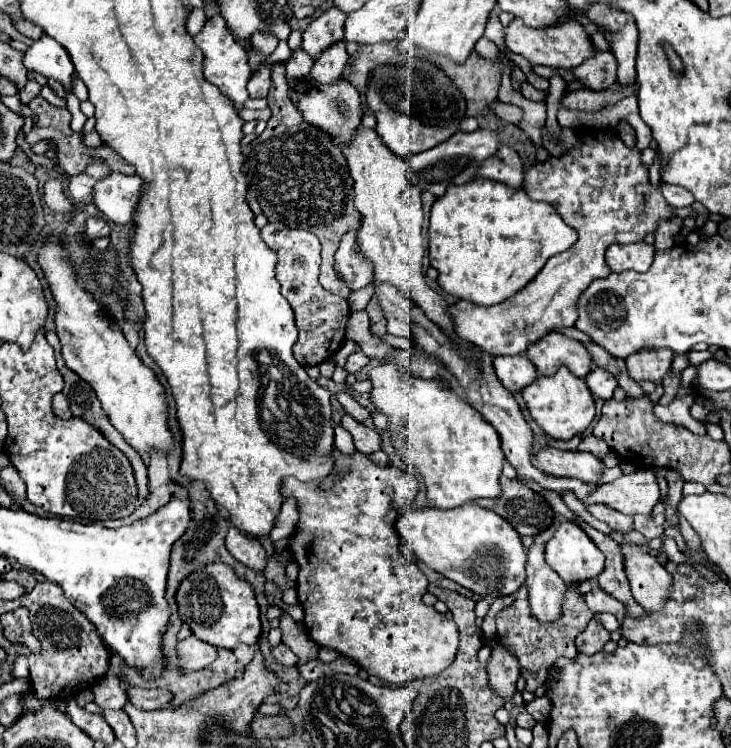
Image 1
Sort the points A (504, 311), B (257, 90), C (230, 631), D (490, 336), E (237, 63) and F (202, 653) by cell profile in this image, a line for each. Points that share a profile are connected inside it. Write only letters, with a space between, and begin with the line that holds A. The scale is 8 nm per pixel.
A D
B
C
E
F

